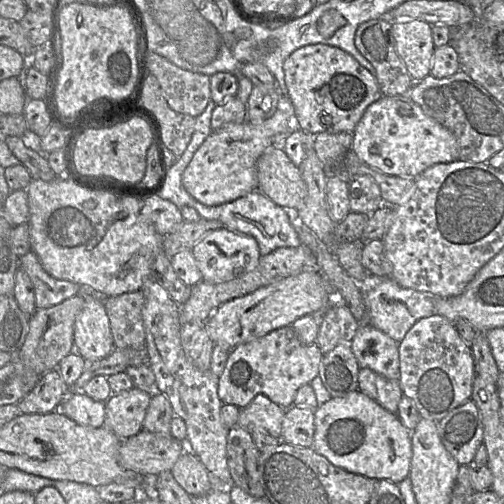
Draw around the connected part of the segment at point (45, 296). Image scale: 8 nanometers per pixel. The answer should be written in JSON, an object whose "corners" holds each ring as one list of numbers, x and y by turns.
{"corners":[[33,251,21,256,19,262,20,267,27,273,33,284,37,309,57,305,83,292,79,284,56,279,47,273]]}

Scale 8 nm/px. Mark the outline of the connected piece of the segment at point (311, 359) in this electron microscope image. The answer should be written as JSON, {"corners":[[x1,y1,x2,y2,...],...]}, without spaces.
{"corners":[[292,325,276,329,261,338,240,344,230,351,225,369,219,377,219,398,223,404,235,405,241,409,248,406,257,395,263,394,282,408,288,409,294,405,298,389,310,384,316,376,319,376,323,355,316,342,311,345,303,344]]}

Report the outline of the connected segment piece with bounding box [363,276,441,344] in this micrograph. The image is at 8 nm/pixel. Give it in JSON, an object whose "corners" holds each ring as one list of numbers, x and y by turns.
{"corners":[[371,276,369,285,363,287,363,295,367,322,383,331,398,344,418,320,436,314,435,298,441,298,430,293,404,288,390,277,372,278]]}

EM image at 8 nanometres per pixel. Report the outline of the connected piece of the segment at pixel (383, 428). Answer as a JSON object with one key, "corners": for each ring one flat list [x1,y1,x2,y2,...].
{"corners":[[359,389,344,397,332,397,315,409,315,432,312,448,315,452,326,457,333,465,373,480,388,480,398,484,410,473,411,432,401,423,397,414,389,412]]}

